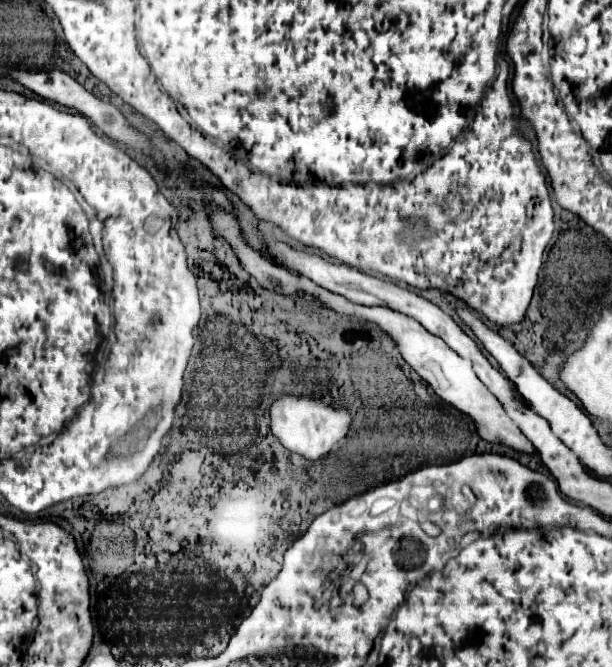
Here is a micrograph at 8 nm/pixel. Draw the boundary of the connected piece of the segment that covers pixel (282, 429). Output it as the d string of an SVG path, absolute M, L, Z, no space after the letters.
M282 396L274 402L272 410L272 432L280 440L284 448L290 452L298 452L308 460L318 460L330 452L330 448L348 434L350 416L346 412L338 412L326 406L320 400L310 400L306 396Z

